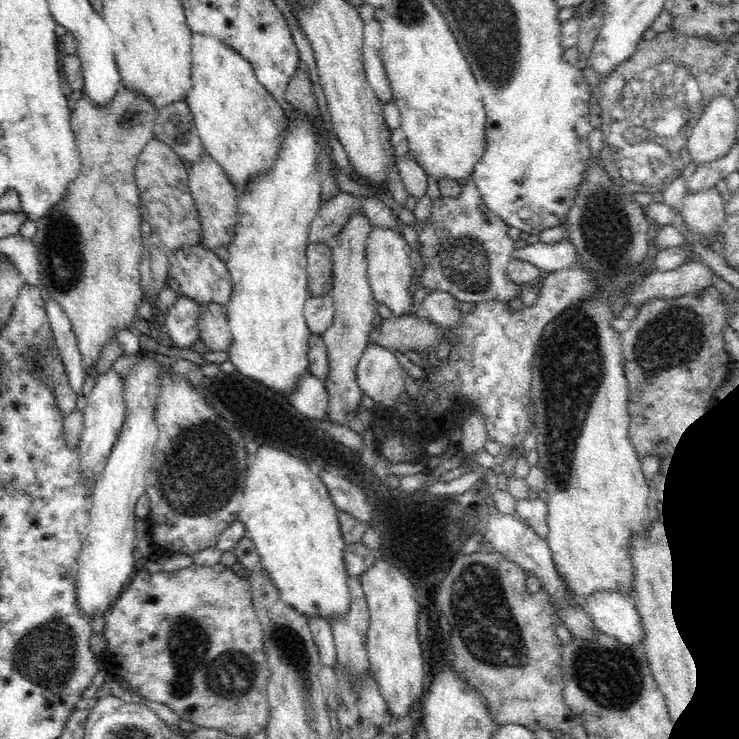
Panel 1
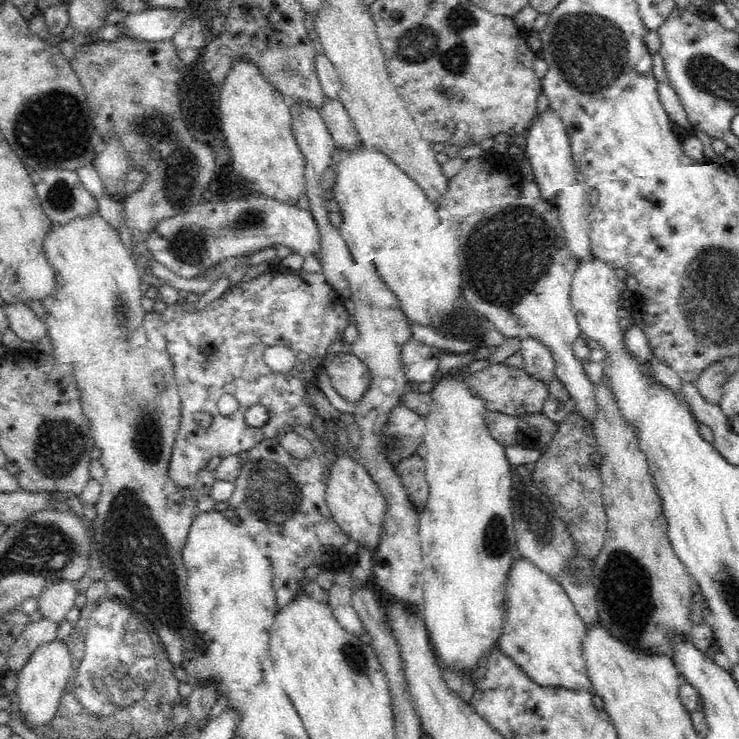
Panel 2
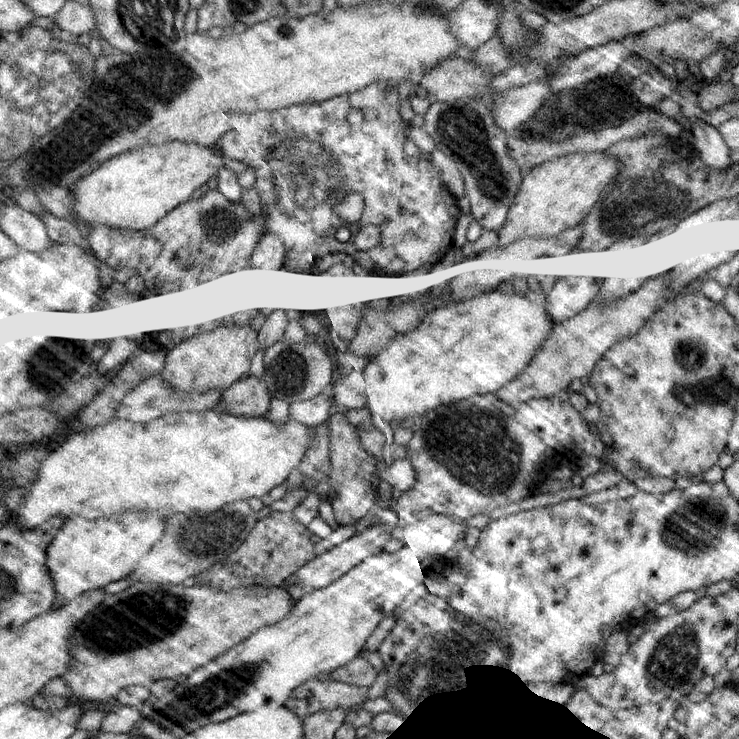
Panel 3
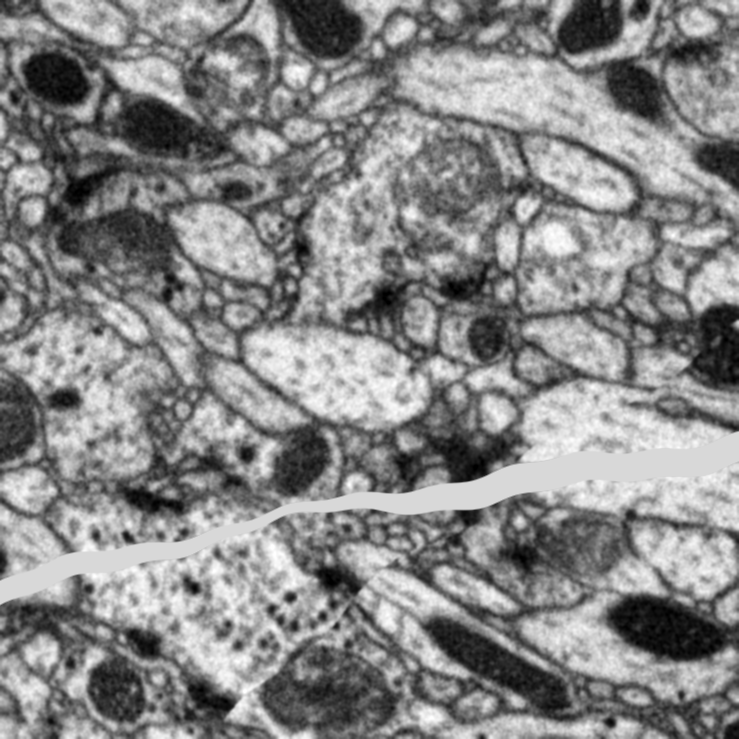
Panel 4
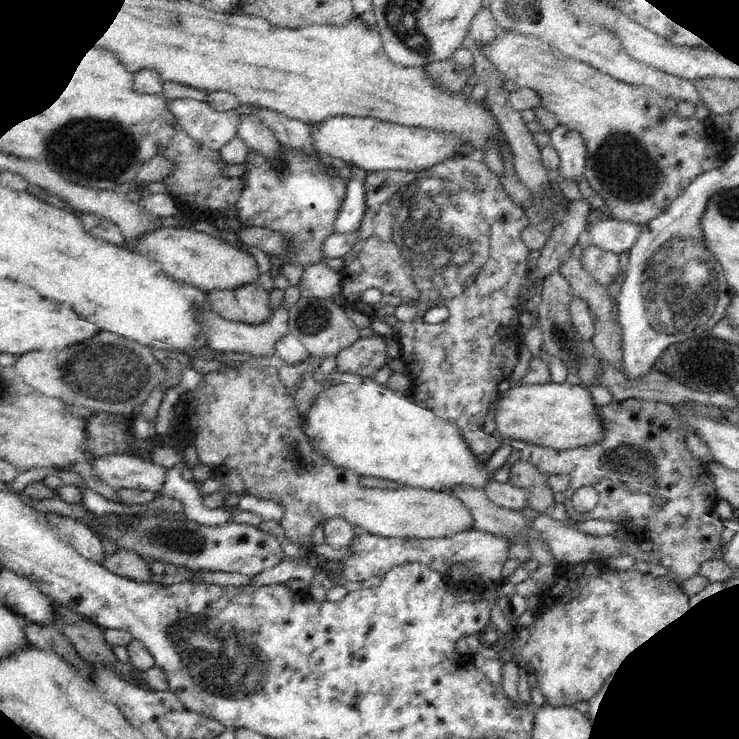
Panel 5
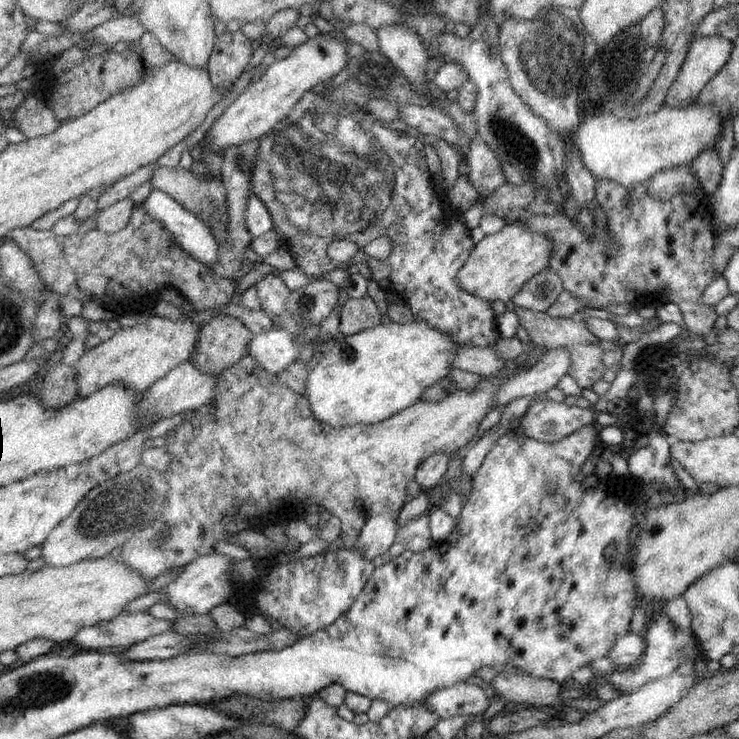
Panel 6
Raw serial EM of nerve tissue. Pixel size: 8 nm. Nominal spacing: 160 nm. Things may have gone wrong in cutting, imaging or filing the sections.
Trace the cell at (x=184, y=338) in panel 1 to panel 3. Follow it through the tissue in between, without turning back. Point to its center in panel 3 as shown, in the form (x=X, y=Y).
(x=401, y=476)

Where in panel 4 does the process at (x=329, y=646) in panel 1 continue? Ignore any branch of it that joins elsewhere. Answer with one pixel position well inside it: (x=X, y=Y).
(x=215, y=336)

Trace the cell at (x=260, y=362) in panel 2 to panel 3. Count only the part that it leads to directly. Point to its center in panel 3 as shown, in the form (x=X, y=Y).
(x=301, y=158)

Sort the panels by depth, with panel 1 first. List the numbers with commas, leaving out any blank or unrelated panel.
1, 2, 3, 4, 5, 6

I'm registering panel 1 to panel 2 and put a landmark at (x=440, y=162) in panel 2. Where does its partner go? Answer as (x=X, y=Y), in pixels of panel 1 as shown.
(x=232, y=559)

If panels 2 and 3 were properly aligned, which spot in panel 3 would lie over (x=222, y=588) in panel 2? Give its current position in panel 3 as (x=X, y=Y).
(x=123, y=187)

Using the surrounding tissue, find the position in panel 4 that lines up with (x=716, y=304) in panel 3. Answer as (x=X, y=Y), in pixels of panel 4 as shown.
(x=50, y=321)

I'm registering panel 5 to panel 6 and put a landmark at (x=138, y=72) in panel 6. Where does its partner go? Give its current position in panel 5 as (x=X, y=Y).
(x=348, y=33)

